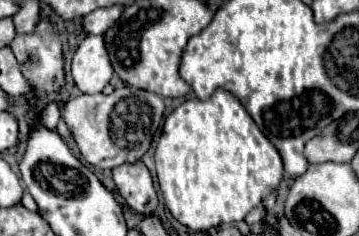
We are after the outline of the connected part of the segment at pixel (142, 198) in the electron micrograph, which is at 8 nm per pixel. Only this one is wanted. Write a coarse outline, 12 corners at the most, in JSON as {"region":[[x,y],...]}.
{"region":[[138,160],[112,168],[116,190],[134,212],[154,214],[158,196]]}

